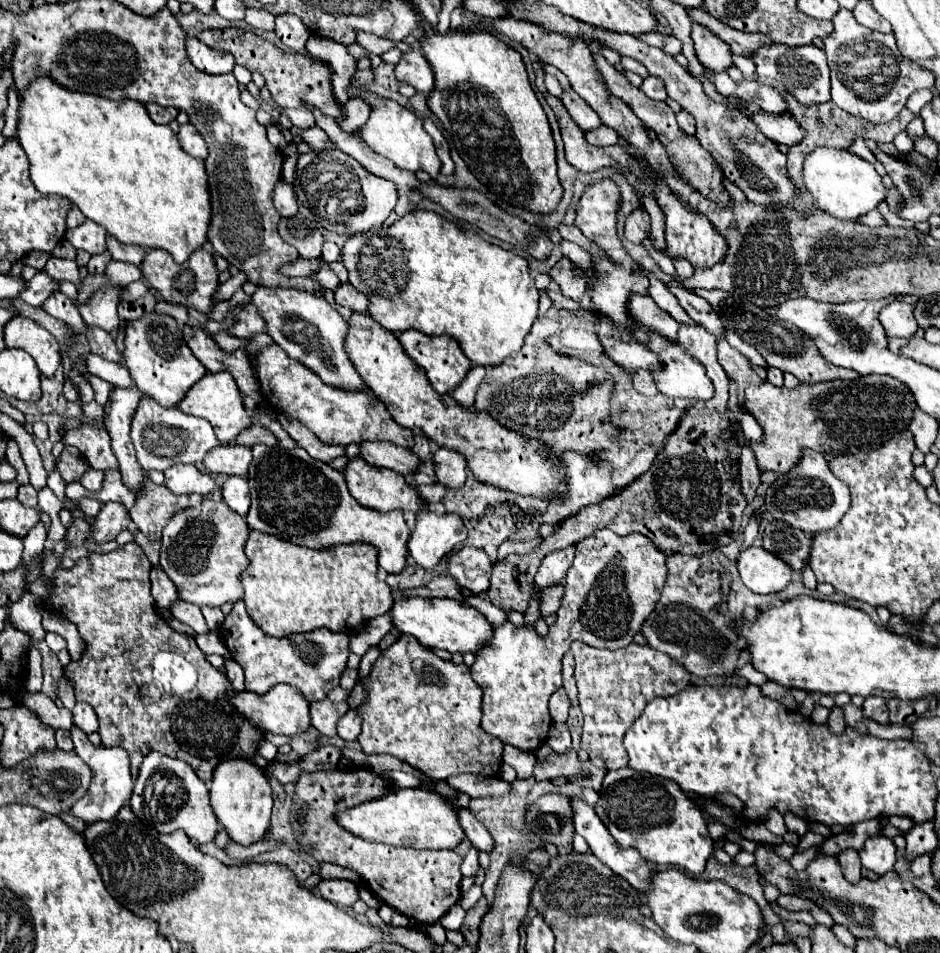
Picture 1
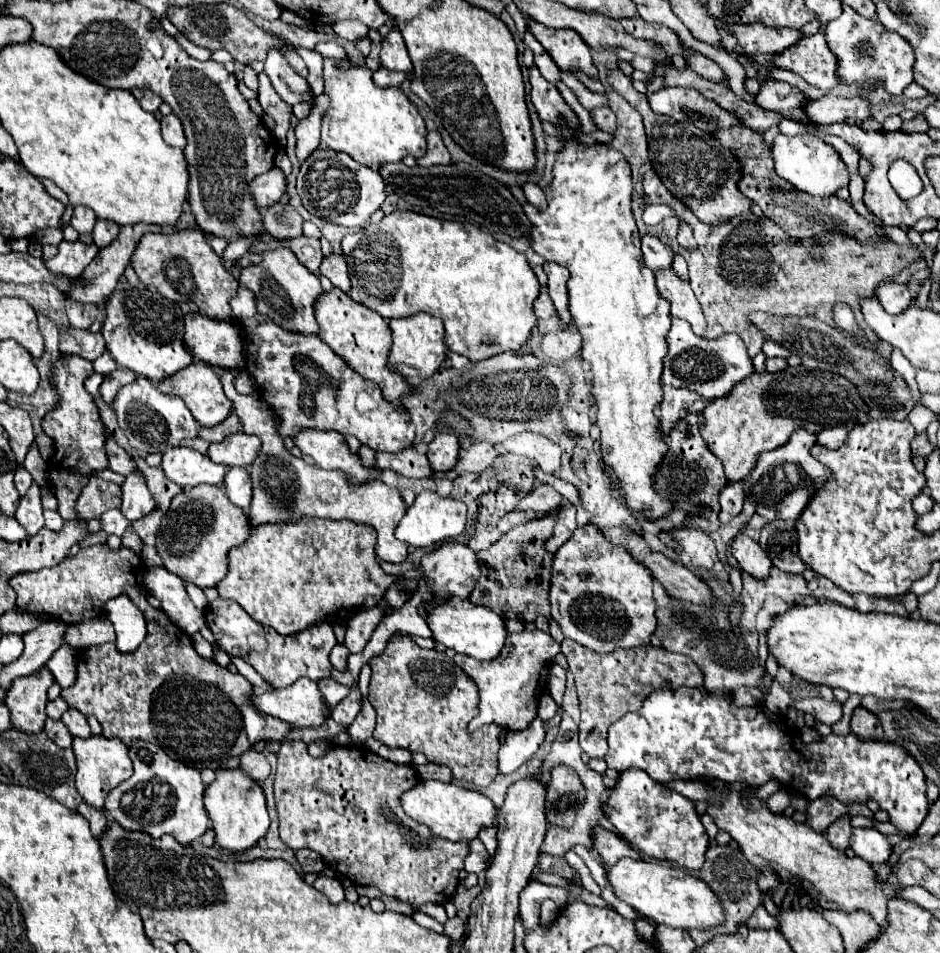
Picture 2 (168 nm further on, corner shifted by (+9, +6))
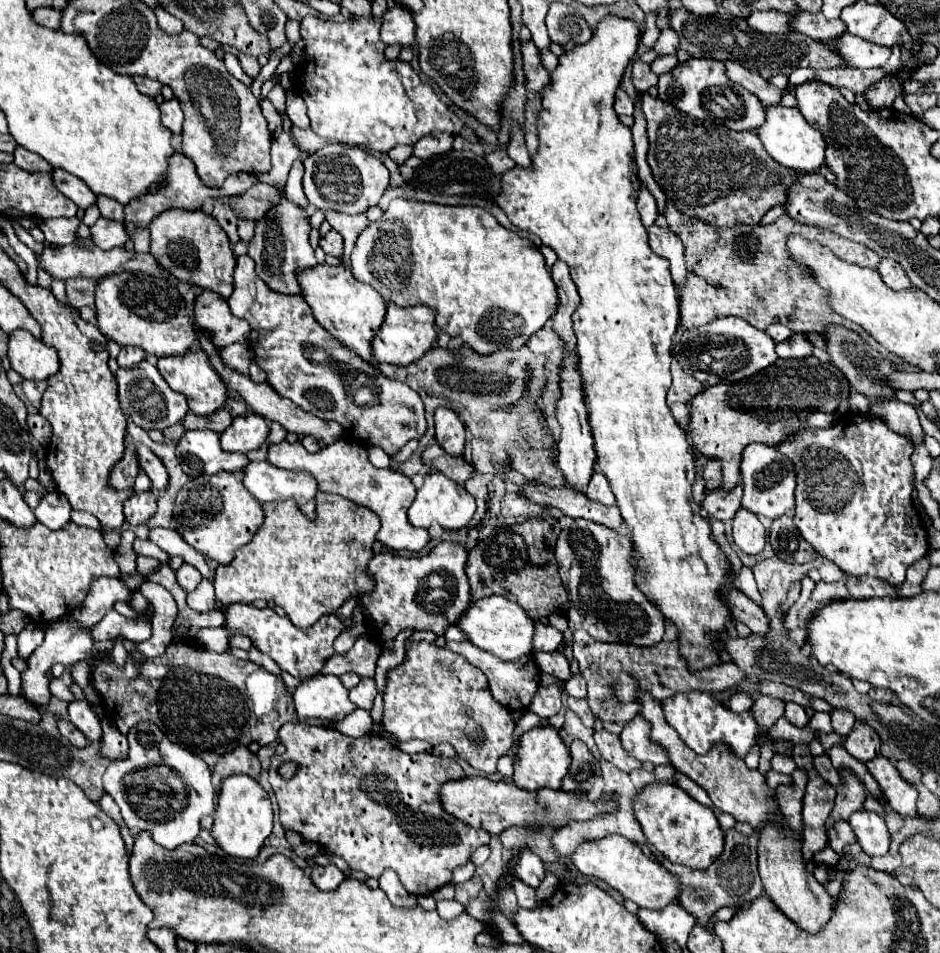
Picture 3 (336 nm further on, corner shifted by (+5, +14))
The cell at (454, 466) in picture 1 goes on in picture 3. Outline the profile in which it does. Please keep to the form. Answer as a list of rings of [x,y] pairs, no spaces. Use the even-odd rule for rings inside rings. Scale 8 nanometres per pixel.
[[[438,408],[434,416],[436,426],[436,442],[450,454],[462,456],[464,452],[464,424],[458,416],[448,408]]]

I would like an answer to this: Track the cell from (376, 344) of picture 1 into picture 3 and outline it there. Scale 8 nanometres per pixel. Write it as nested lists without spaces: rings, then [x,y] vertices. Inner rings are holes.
[[[320,264],[316,268],[308,268],[298,272],[298,282],[304,290],[304,300],[312,308],[314,318],[342,344],[346,344],[350,350],[354,350],[360,358],[374,364],[374,356],[370,350],[370,342],[374,340],[374,334],[382,328],[384,314],[386,314],[386,302],[380,294],[374,292],[374,288],[358,282],[352,272],[344,266],[326,266]]]

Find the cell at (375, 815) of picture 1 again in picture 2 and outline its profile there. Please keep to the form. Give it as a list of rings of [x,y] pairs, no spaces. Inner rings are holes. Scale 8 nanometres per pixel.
[[[438,780],[420,782],[414,790],[408,790],[408,794],[402,794],[402,808],[406,808],[406,814],[410,814],[414,820],[430,826],[434,834],[454,840],[454,842],[474,840],[482,828],[494,826],[496,816],[498,816],[498,810],[488,796],[476,790],[456,786],[452,782],[444,784]]]

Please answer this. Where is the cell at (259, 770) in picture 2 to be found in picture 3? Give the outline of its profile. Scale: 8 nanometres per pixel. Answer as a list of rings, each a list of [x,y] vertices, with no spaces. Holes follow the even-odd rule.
[[[238,746],[230,754],[224,754],[222,760],[214,766],[214,770],[222,774],[222,778],[232,774],[248,774],[250,778],[258,778],[262,766],[254,752],[250,752],[246,746]]]

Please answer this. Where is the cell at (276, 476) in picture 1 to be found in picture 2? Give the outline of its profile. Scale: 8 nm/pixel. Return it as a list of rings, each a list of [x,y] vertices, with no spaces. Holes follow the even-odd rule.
[[[224,368],[220,374],[222,386],[226,396],[232,400],[234,410],[240,418],[242,430],[246,434],[254,434],[262,440],[262,450],[260,456],[248,466],[248,472],[252,476],[254,482],[254,502],[248,510],[248,518],[252,524],[268,524],[268,522],[284,522],[284,520],[298,520],[302,516],[318,516],[318,518],[330,518],[330,520],[352,520],[352,522],[362,522],[362,524],[370,524],[376,528],[378,532],[378,542],[376,542],[376,554],[386,560],[386,562],[404,562],[408,556],[408,544],[396,540],[394,536],[394,528],[396,524],[402,520],[402,516],[406,514],[406,504],[400,498],[398,488],[390,488],[386,486],[382,480],[370,480],[364,482],[360,486],[354,486],[348,482],[346,474],[342,470],[322,470],[318,466],[310,466],[306,464],[302,458],[292,456],[286,448],[282,438],[276,432],[276,424],[278,424],[278,416],[272,412],[270,406],[266,406],[266,402],[262,402],[262,396],[242,396],[236,392],[234,388],[234,378],[240,374],[240,370],[236,368]]]

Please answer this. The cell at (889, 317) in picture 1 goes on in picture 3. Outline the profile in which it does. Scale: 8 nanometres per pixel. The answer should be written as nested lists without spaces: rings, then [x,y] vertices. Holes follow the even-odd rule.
[[[882,260],[878,264],[878,272],[880,272],[882,280],[886,282],[886,286],[890,286],[892,290],[908,290],[908,288],[912,288],[910,280],[906,278],[906,272],[894,260]]]

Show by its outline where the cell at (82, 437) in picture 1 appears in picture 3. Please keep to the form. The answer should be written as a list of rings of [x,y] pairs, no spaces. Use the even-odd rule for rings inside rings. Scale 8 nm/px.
[[[144,444],[136,446],[136,456],[138,456],[140,470],[146,472],[148,478],[152,480],[152,488],[154,490],[164,490],[166,484],[168,484],[168,474],[166,474],[166,468],[162,466],[162,462]]]

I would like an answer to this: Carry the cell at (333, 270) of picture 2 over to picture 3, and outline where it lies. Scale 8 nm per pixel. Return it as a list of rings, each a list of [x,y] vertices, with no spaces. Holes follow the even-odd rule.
[[[330,230],[330,232],[320,240],[320,248],[322,248],[326,254],[338,258],[338,260],[340,260],[340,266],[344,266],[344,262],[342,262],[342,250],[344,250],[344,246],[342,246],[342,236],[340,236],[338,232]]]

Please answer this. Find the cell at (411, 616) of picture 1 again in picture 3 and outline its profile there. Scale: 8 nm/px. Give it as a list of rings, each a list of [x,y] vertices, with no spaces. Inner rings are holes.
[[[490,596],[478,602],[470,602],[466,612],[458,618],[454,626],[458,626],[474,646],[502,660],[518,660],[520,656],[532,652],[532,634],[534,634],[532,618],[516,602],[510,602],[508,598]]]

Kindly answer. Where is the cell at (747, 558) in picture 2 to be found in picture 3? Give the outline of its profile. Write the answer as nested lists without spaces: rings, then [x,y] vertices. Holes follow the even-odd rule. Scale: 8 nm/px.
[[[740,508],[732,522],[732,536],[736,546],[746,554],[758,554],[764,548],[766,532],[760,520],[746,508]]]

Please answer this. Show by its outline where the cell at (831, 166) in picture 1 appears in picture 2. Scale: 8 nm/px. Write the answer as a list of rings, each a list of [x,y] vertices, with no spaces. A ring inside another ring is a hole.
[[[778,134],[770,146],[774,158],[774,170],[780,178],[794,184],[798,190],[808,192],[812,196],[830,196],[836,194],[838,188],[848,186],[848,170],[842,162],[840,154],[826,142],[816,136],[784,136]]]

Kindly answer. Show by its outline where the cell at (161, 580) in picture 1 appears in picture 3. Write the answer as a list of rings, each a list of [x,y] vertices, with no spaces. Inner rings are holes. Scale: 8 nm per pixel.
[[[182,564],[182,566],[176,570],[176,582],[178,582],[178,586],[184,588],[188,594],[196,590],[196,586],[198,586],[200,580],[202,580],[200,572],[198,572],[194,566],[190,566],[190,564]]]

